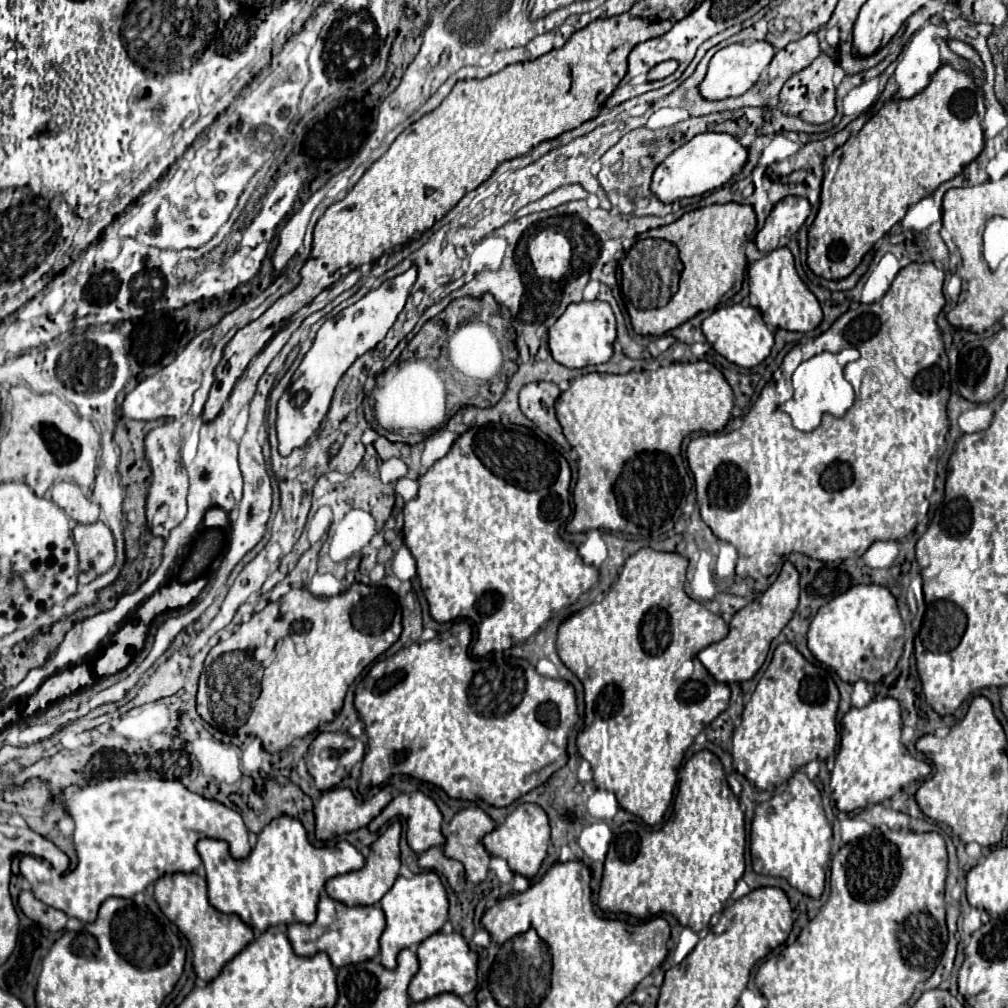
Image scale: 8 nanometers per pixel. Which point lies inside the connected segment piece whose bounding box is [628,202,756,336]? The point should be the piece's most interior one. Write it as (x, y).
(710, 240)

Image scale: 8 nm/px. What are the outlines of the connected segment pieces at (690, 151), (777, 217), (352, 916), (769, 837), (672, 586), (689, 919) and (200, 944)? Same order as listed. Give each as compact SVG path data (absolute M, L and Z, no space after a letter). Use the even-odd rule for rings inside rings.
M706 132L706 134L694 136L690 142L674 150L666 160L658 164L658 168L652 174L650 190L662 204L672 204L682 198L702 196L710 190L720 188L736 172L740 172L746 158L748 158L748 150L738 142L738 138L730 134Z
M786 196L784 200L780 200L766 218L764 228L756 234L754 242L758 250L762 254L768 254L774 248L778 248L784 240L788 240L802 228L808 214L810 214L810 204L806 198Z
M322 894L318 904L318 918L314 924L290 924L288 938L298 956L310 958L318 952L326 952L330 962L336 968L372 960L380 954L380 936L386 930L384 912L378 906L344 906L332 900L328 894Z
M798 770L774 796L754 810L750 828L750 854L754 872L778 876L810 898L820 898L826 886L826 870L830 868L832 826L828 824L814 782Z
M652 548L638 550L624 562L618 580L604 594L602 602L594 602L566 618L556 634L556 652L560 660L584 684L586 710L576 748L580 756L592 764L596 788L614 792L618 804L630 814L642 818L648 826L658 824L670 806L686 748L706 724L728 708L730 700L728 684L716 682L696 660L702 648L728 634L728 626L718 614L712 614L684 592L686 566L688 560L678 553L658 552ZM686 660L694 662L690 680L674 678L674 672ZM590 668L596 670L596 678L586 676Z
M700 750L680 768L678 794L674 798L671 819L656 832L638 830L638 824L634 822L618 826L604 862L598 906L604 912L626 912L642 920L656 914L672 914L682 926L688 926L698 934L708 928L712 916L724 908L736 880L740 880L744 874L744 812L740 810L740 802L726 782L718 756L708 750Z
M196 872L192 874L166 874L154 884L154 898L164 912L164 916L178 926L178 930L188 938L192 946L192 960L194 970L200 980L212 982L224 964L236 956L236 952L242 952L252 940L254 932L250 926L246 926L238 916L234 914L222 914L208 902L208 890L206 880L200 878Z

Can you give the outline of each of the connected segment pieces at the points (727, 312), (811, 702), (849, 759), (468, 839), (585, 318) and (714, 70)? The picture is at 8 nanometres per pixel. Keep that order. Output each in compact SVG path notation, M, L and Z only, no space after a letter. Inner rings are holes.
M734 304L734 306L720 306L718 310L714 310L704 322L702 322L702 332L706 336L706 342L718 352L722 354L728 362L742 366L742 368L754 368L760 362L764 362L772 350L774 344L774 334L772 330L764 324L760 310L752 308L752 306L742 306L742 304Z
M780 644L750 702L744 706L740 726L734 730L732 760L736 772L758 790L774 792L800 766L832 756L838 744L838 700L838 688L826 668L806 662L792 644Z
M894 698L872 700L864 708L850 708L842 718L840 750L836 754L836 764L832 770L832 798L840 812L862 810L870 804L878 804L892 798L902 786L926 778L930 766L906 750L900 740L902 720L900 706Z
M462 808L454 818L442 826L446 838L442 850L448 858L454 858L464 864L466 880L480 884L488 874L490 854L480 844L482 836L494 830L494 820L482 808Z
M578 302L570 304L566 312L548 330L548 344L554 360L566 368L584 368L588 364L608 362L612 344L616 340L616 318L608 302Z
M744 42L744 44L726 46L718 50L710 60L708 74L700 84L700 94L706 100L724 100L730 96L742 96L760 80L762 72L768 68L772 58L774 58L774 48L768 42Z

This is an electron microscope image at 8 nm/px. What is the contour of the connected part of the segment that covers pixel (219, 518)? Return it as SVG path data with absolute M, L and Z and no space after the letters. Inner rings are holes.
M210 508L204 518L202 518L202 524L200 526L206 526L206 528L224 528L228 524L228 514L222 510L222 508Z

